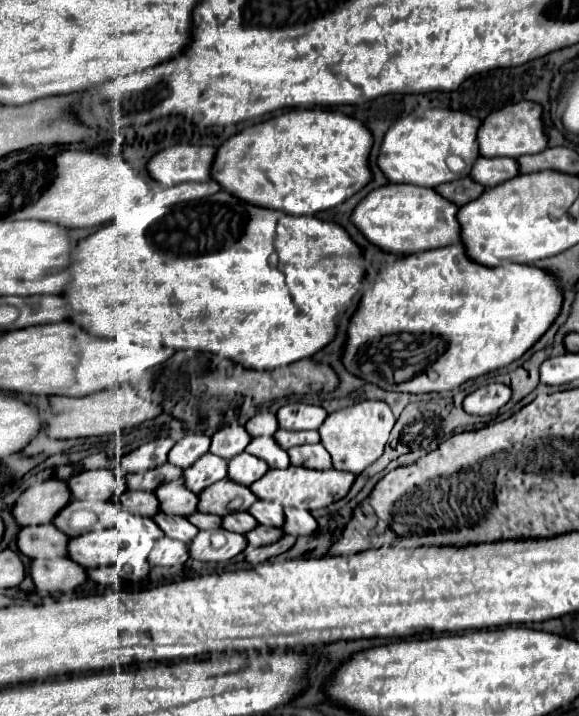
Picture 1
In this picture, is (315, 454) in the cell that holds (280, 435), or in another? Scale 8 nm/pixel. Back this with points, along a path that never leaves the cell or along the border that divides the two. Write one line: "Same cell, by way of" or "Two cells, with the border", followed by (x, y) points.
Two cells, with the border (287, 451), (289, 451), (291, 448), (294, 448), (295, 446), (302, 446), (303, 444), (320, 443)

